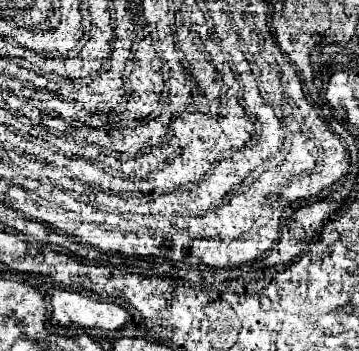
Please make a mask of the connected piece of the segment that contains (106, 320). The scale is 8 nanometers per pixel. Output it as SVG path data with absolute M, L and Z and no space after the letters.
M55 290L51 323L60 326L81 326L81 328L101 328L119 330L127 324L129 312L117 304L97 302L89 296L77 292Z

